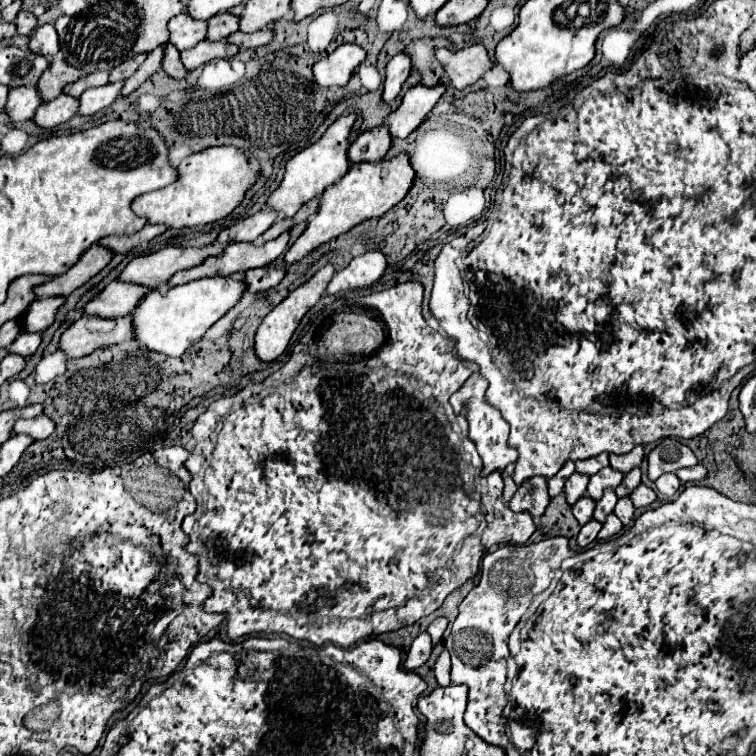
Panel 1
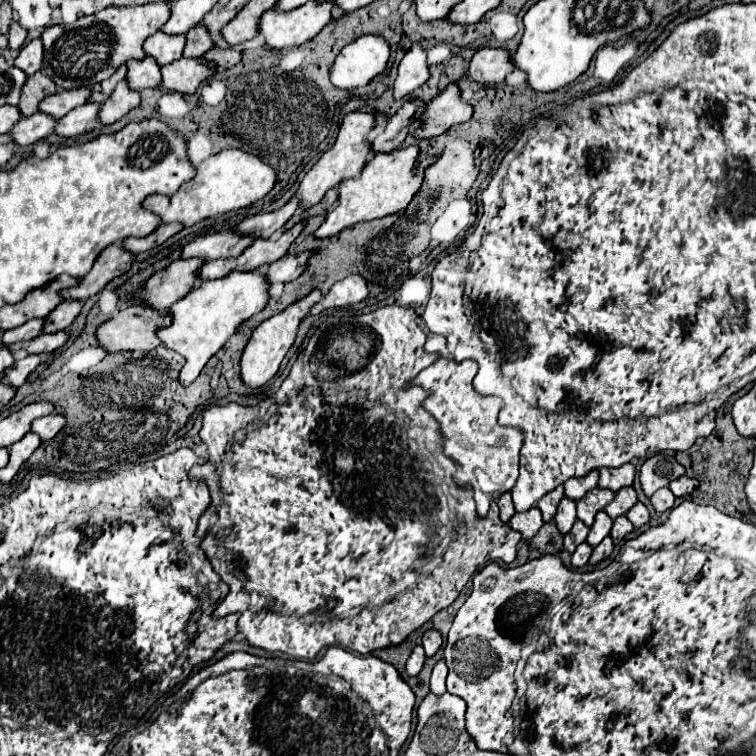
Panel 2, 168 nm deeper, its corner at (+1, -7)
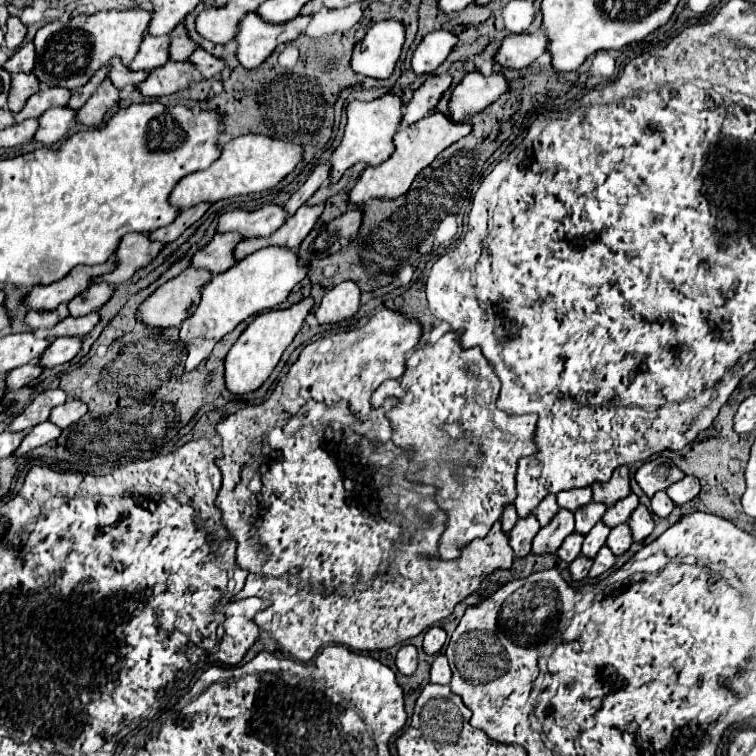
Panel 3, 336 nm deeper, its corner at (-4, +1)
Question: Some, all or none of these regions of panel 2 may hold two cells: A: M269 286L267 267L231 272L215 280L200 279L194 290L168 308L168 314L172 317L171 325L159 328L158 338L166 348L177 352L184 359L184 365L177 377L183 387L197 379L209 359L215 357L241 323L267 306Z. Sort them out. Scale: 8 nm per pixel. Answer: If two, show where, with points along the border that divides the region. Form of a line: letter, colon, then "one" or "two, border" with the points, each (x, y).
A: one

